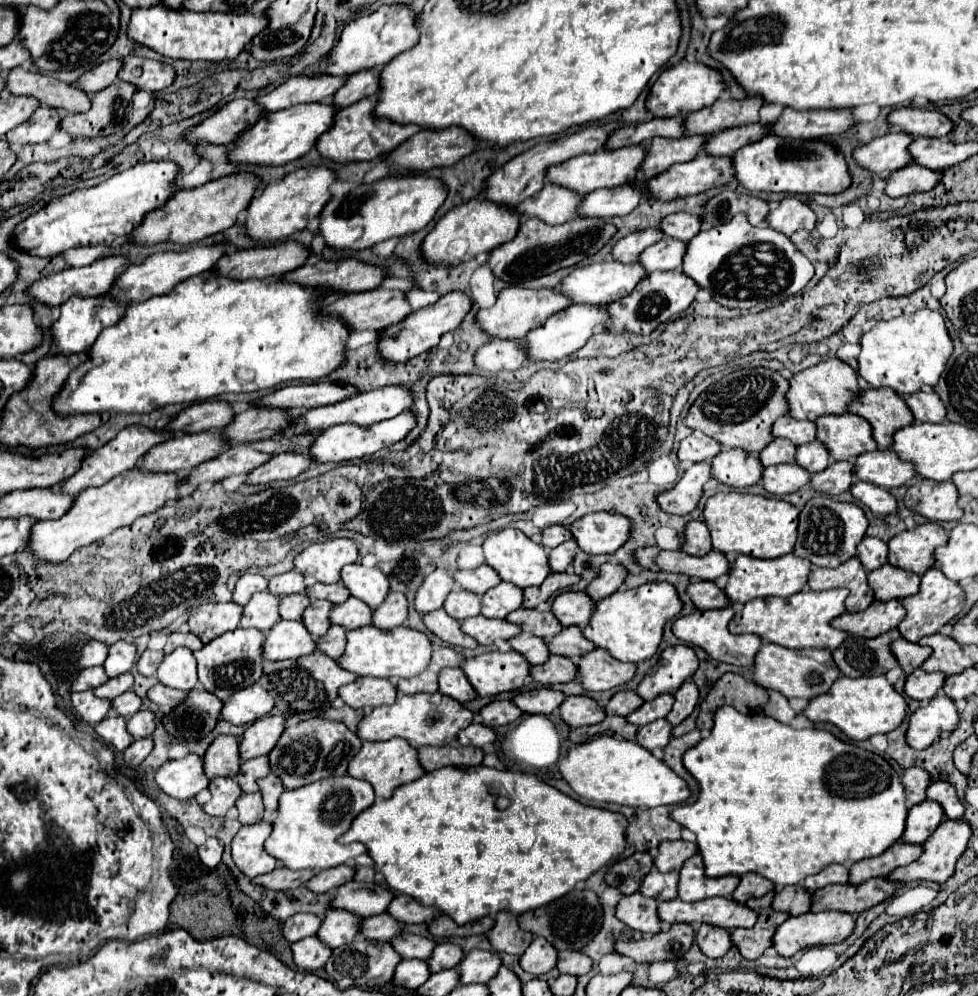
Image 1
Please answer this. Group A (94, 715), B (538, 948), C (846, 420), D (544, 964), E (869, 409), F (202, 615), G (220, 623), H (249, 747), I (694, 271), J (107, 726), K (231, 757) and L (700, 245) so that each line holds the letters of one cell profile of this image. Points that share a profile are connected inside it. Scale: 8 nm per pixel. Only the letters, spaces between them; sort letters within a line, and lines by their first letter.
A
B D
C
E
F G
H
I L
J
K

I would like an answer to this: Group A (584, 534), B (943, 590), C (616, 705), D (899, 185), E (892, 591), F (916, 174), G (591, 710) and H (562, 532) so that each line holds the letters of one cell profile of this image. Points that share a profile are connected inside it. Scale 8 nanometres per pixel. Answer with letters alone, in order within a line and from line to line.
A
B
C
D F
E
G
H

